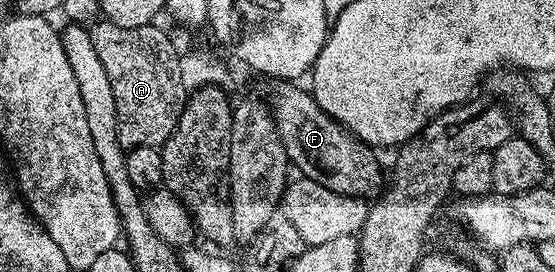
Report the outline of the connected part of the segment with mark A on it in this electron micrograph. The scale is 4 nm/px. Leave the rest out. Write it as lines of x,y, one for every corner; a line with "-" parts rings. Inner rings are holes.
99,21
94,24
93,38
97,53
101,57
101,65
105,65
105,73
109,73
109,81
113,85
113,97
117,105
117,133
121,145
125,149
162,148
164,141
175,132
177,121
189,98
187,86
181,81
180,52
175,52
170,37
159,25
125,29
116,23

